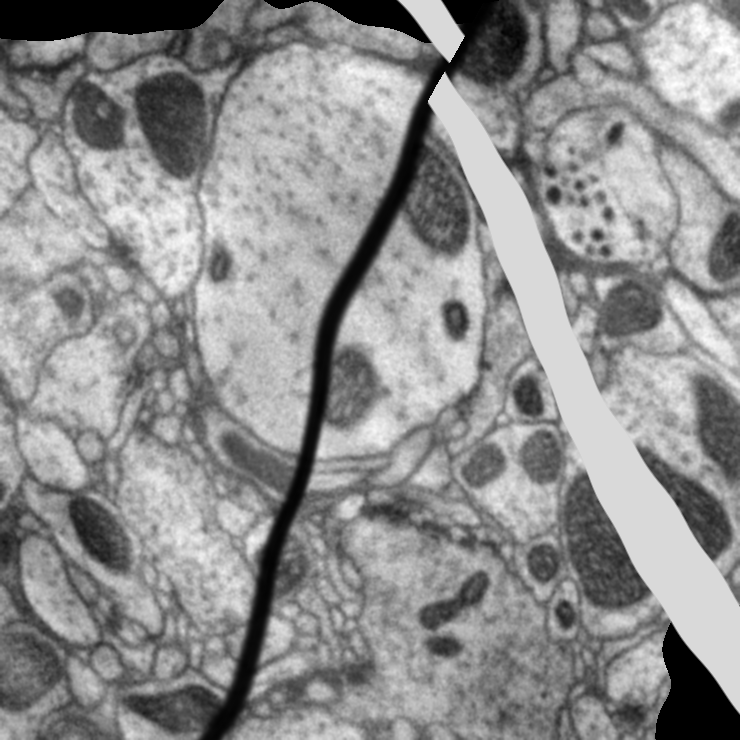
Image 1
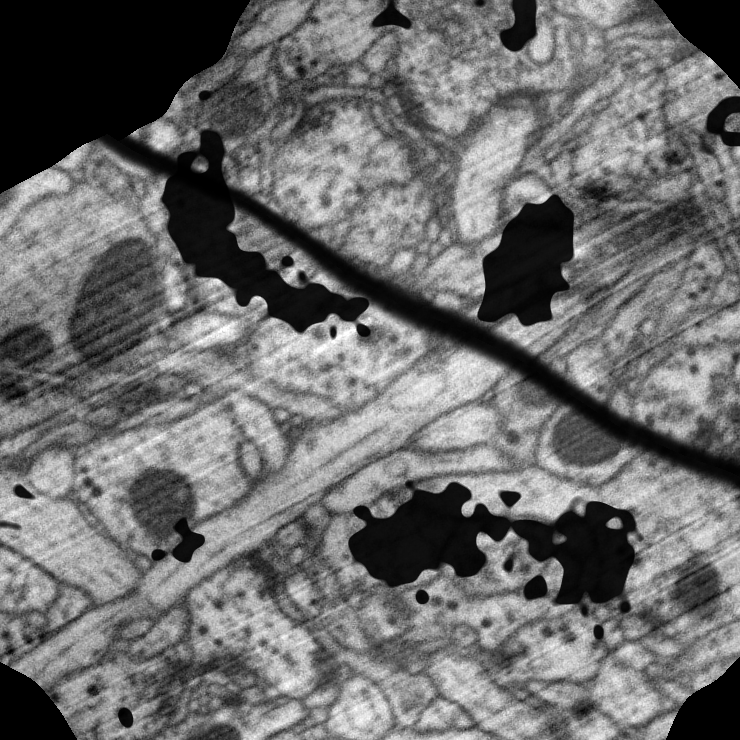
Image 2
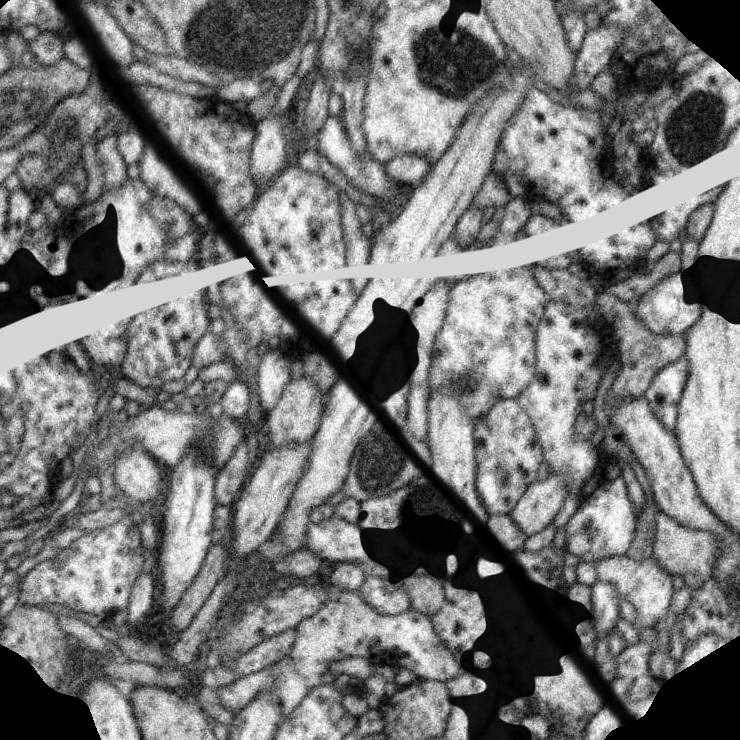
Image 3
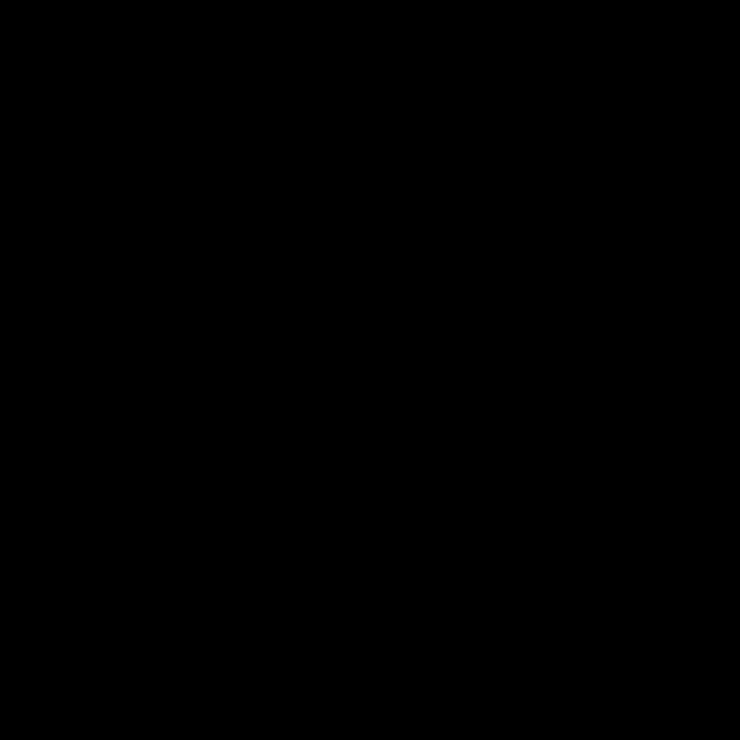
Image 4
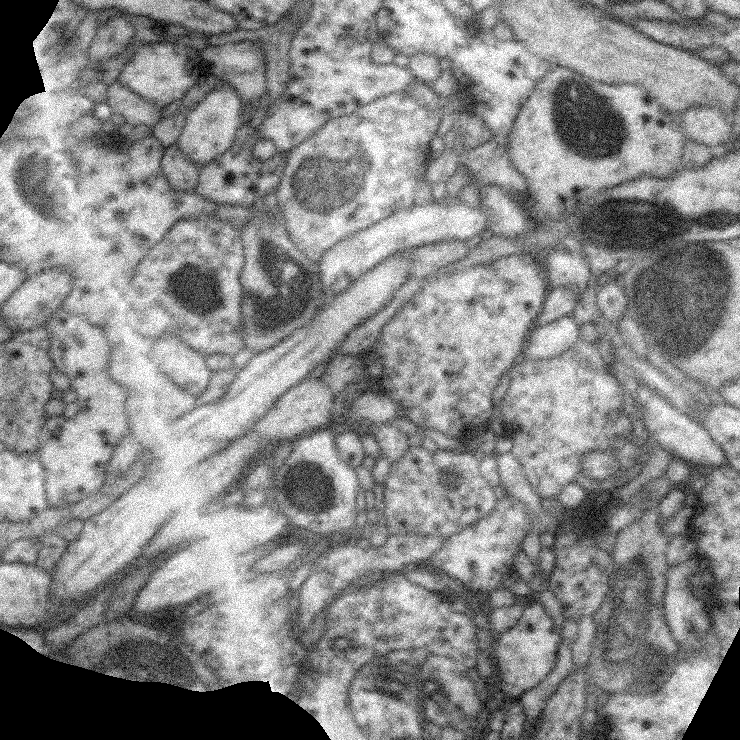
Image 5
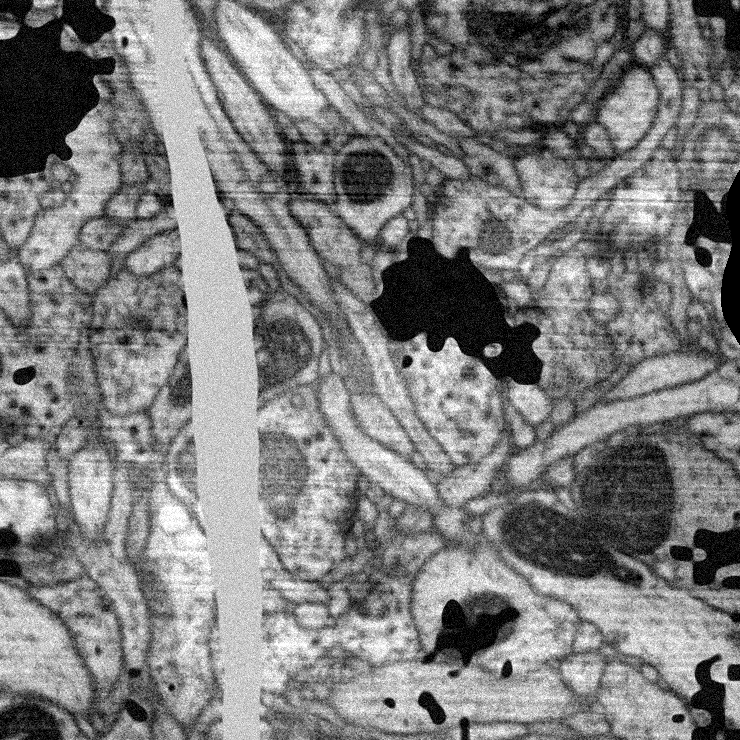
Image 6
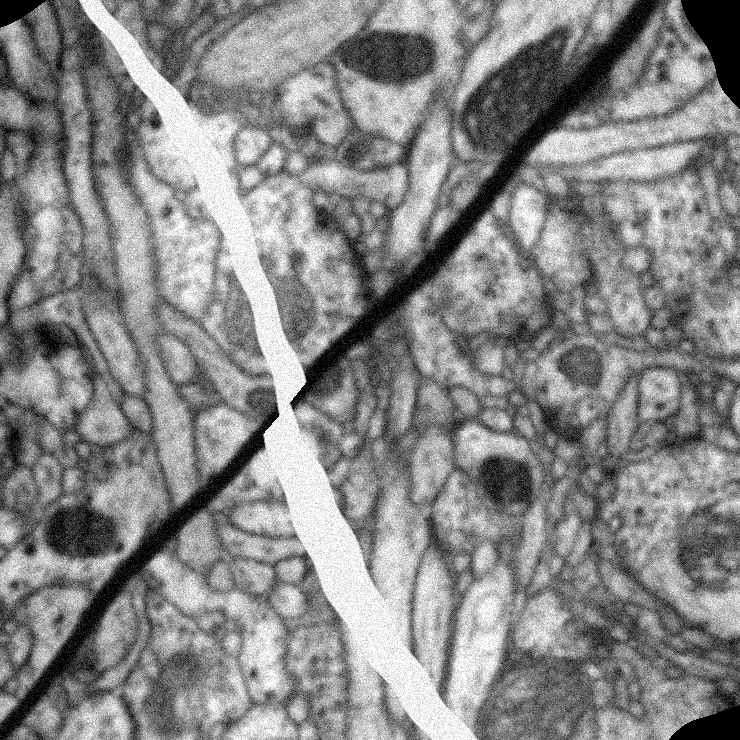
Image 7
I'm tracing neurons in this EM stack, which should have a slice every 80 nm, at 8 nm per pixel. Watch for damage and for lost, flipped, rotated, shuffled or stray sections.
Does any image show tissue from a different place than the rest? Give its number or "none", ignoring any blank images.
1

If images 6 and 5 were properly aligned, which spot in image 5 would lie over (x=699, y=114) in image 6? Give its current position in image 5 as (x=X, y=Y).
(x=590, y=669)

